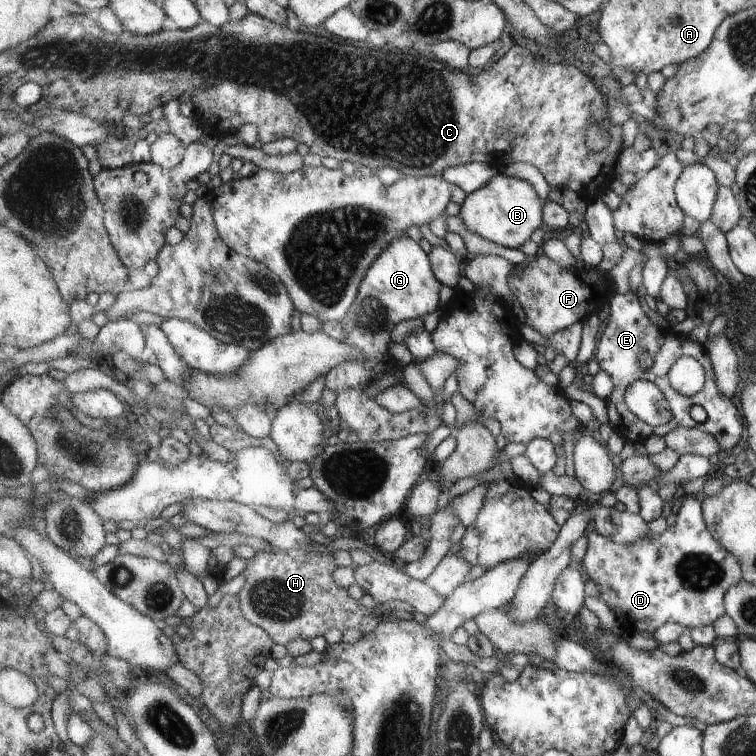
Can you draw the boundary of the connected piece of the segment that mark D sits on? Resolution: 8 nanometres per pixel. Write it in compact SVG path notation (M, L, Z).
M685 493L673 526L663 534L651 532L643 542L617 544L613 539L605 538L596 528L593 529L593 526L593 519L589 520L585 530L588 546L582 560L583 566L589 579L598 588L600 600L615 614L624 633L647 632L653 636L664 624L675 622L687 626L689 630L715 624L727 614L727 590L744 580L741 563L713 536L705 522L703 501L699 502L695 494Z

